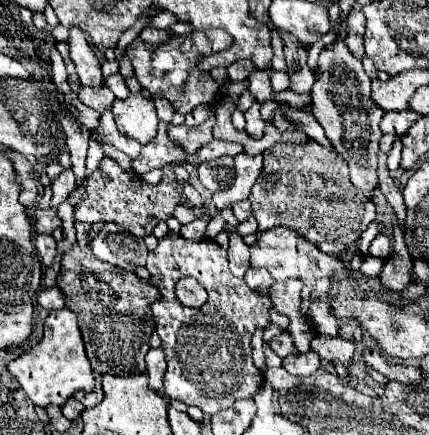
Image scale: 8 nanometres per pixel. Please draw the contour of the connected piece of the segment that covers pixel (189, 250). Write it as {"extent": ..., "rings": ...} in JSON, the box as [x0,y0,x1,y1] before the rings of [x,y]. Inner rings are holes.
{"extent":[146,232,270,414],"rings":[[[168,232],[166,238],[160,240],[158,248],[148,254],[146,268],[150,272],[150,284],[158,288],[160,298],[158,302],[150,304],[152,320],[156,324],[156,334],[162,338],[162,350],[166,354],[168,370],[164,374],[164,394],[174,400],[182,400],[188,406],[198,406],[206,414],[216,414],[218,410],[230,408],[238,398],[252,398],[262,384],[264,376],[252,362],[252,346],[250,340],[262,324],[270,322],[270,298],[260,292],[254,292],[246,286],[242,278],[236,278],[228,270],[228,254],[222,246],[218,246],[212,240],[200,240],[190,242],[180,232]],[[180,276],[194,276],[196,280],[202,280],[202,286],[210,294],[208,302],[202,308],[188,308],[182,306],[180,300],[174,294],[174,286],[180,280]]]}

